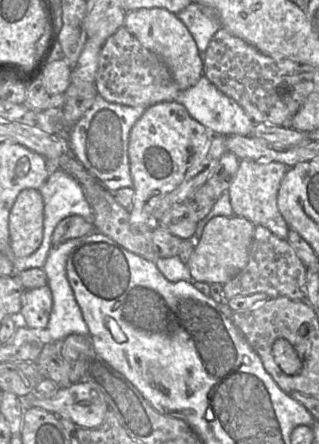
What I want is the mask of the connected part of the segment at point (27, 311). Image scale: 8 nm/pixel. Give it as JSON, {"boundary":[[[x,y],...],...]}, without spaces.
{"boundary":[[[47,286],[27,289],[19,313],[20,324],[44,331],[49,322],[52,305],[52,294]]]}

